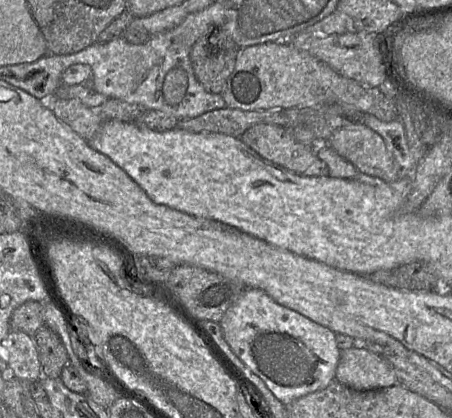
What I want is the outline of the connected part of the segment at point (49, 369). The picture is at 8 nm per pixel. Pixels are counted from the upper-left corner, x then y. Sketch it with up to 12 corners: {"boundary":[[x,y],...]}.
{"boundary":[[43,325],[34,339],[42,376],[59,378],[69,363],[60,337]]}

